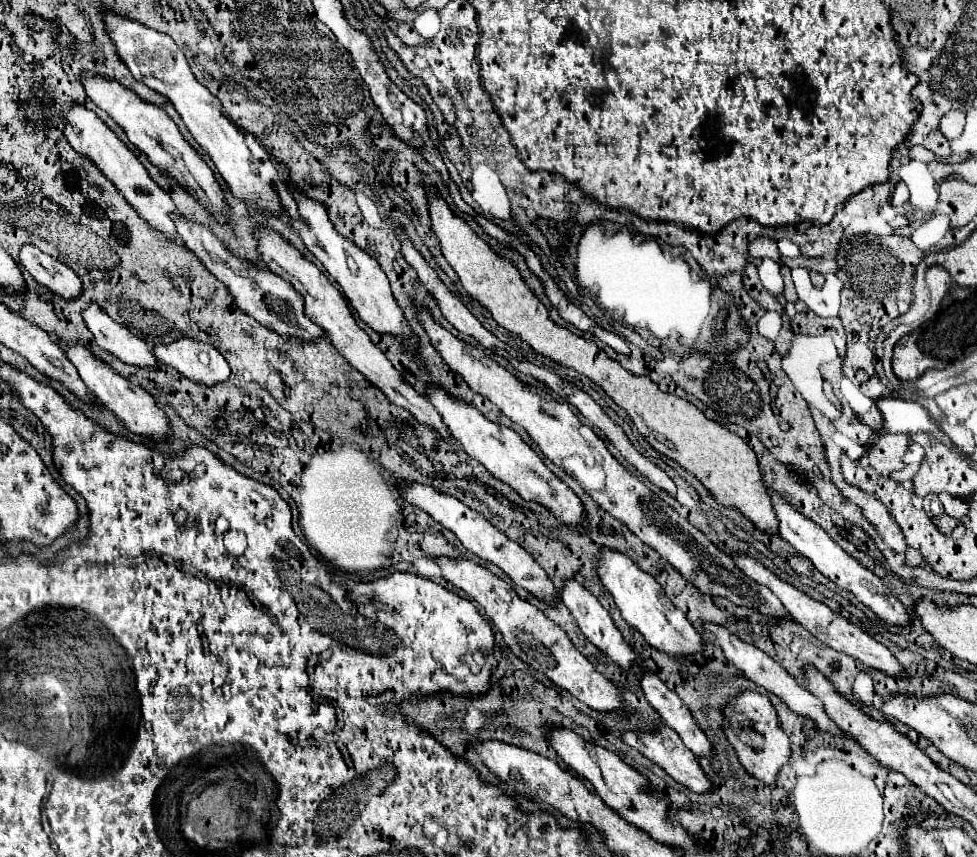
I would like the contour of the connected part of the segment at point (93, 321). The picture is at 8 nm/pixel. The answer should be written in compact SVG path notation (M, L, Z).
M91 302L83 312L83 322L95 336L99 348L111 352L115 358L135 366L155 366L157 360L153 350L147 346L145 340L131 334L125 326L119 326L107 312L103 312L97 302Z

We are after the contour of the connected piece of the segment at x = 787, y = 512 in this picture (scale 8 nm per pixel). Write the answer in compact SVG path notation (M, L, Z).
M767 488L767 494L771 498L773 510L777 514L777 522L779 522L779 536L783 540L787 540L799 554L803 554L805 558L809 558L813 562L813 566L827 578L831 578L839 588L849 590L857 596L859 602L863 602L867 608L871 608L881 620L885 620L887 624L897 624L897 626L905 626L909 622L909 614L905 610L905 606L893 598L893 594L885 588L885 584L873 576L873 572L869 572L867 568L861 568L861 564L857 564L857 560L853 560L847 552L843 552L841 546L837 546L827 532L815 524L813 520L805 518L797 508L793 508L781 494L773 492L771 488Z

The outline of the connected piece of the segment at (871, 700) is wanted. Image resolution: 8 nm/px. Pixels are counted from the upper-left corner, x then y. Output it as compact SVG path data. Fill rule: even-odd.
M859 672L853 684L853 692L857 698L865 704L875 704L877 702L877 692L875 692L875 682L867 672Z

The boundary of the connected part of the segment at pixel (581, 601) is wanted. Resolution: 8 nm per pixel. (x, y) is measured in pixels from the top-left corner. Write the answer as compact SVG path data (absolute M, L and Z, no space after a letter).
M565 580L563 588L561 588L561 602L569 608L571 616L577 620L581 632L587 636L589 642L593 642L599 650L603 650L615 664L619 664L623 670L629 670L631 664L637 660L635 652L629 648L629 644L623 640L621 632L615 628L609 612L599 604L599 600L581 584L577 584L575 580Z

